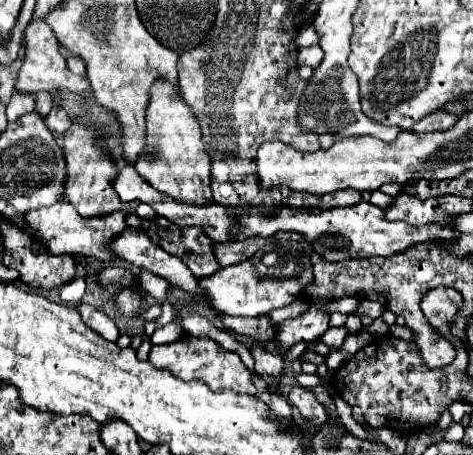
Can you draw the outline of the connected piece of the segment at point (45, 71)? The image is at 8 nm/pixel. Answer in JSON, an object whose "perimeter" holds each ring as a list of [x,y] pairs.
{"perimeter":[[[36,19],[30,21],[30,25],[26,27],[26,57],[24,57],[24,65],[18,73],[18,81],[16,81],[16,89],[22,93],[38,93],[38,91],[68,91],[74,95],[84,95],[88,91],[88,81],[86,77],[74,77],[68,67],[66,67],[66,59],[60,55],[58,45],[56,45],[56,37],[52,33],[52,29],[48,29],[44,19]]]}

